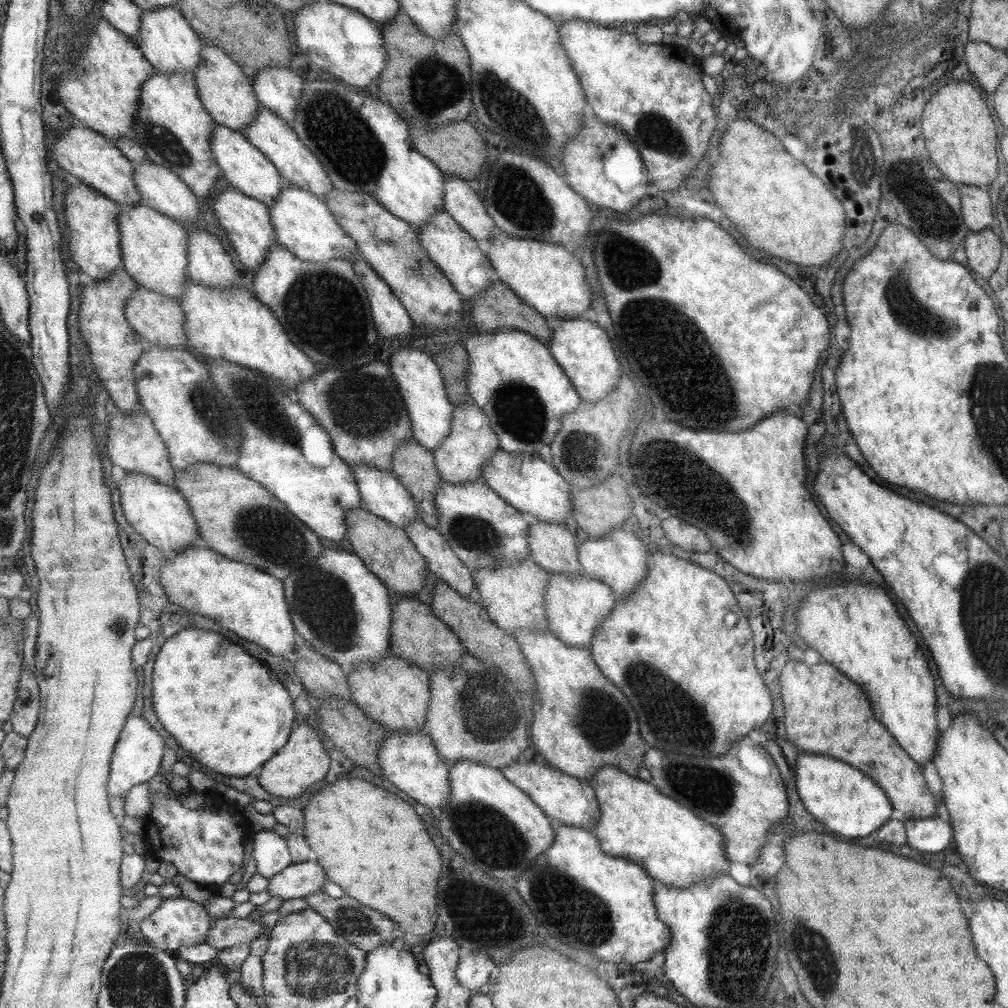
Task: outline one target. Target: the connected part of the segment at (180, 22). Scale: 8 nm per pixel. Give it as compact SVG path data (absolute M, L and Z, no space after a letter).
M176 5L164 6L149 12L144 11L140 38L140 49L160 72L168 74L195 72L197 74L198 66L204 62L202 57L202 52L204 52L203 38Z

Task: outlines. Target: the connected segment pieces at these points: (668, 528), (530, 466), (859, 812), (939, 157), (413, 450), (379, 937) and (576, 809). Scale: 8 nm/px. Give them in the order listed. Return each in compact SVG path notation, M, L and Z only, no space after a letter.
M675 516L665 518L661 522L661 526L663 526L663 532L665 532L665 538L669 542L677 544L679 548L689 550L689 552L707 552L709 550L709 540L695 526L687 524L687 522L683 522Z
M500 448L484 468L484 478L501 499L529 519L563 525L572 515L571 486L544 456L515 454Z
M803 754L797 758L795 786L805 810L827 830L841 834L841 838L863 838L880 830L891 816L891 803L884 789L876 781L863 776L859 770L825 756Z
M951 82L937 90L937 96L925 108L925 144L929 144L929 156L949 181L987 191L997 178L997 136L991 114L985 102L979 98L974 86L965 82Z
M412 440L404 442L396 454L394 454L394 470L400 481L411 491L416 509L420 512L420 518L431 528L439 529L441 515L435 506L437 492L444 487L445 480L436 466L436 456L432 450L425 448L425 445Z
M319 890L317 893L306 896L305 899L311 905L310 908L320 913L321 916L328 918L328 922L336 927L341 936L347 940L353 940L354 945L363 948L367 953L379 948L383 943L393 945L395 940L399 940L399 938L393 938L393 922L385 914L369 908L369 906L363 906L361 902L353 900L351 896L345 896L344 894L342 897L332 898L325 893L325 890Z
M529 756L527 760L519 760L511 766L506 766L502 771L513 784L517 785L517 788L521 789L521 792L527 794L545 812L554 824L560 823L588 830L596 826L600 818L600 806L596 792L586 782L553 769L549 765L539 765Z

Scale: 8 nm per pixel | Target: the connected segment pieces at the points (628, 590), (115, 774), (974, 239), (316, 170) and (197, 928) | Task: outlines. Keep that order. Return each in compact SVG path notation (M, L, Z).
M625 527L614 528L601 538L586 538L580 535L578 560L584 574L609 585L617 598L634 594L648 574L649 554L645 550L645 544L635 538L635 530Z
M130 716L121 738L116 744L108 782L108 793L111 796L127 798L131 788L149 782L159 774L163 754L165 754L165 740L159 736L159 732L143 716Z
M986 228L979 232L968 232L965 237L966 265L973 269L980 281L986 280L999 264L1001 242Z
M260 104L260 114L256 120L245 127L243 134L261 149L280 170L286 182L294 187L312 192L315 196L325 200L326 194L335 190L336 186L328 175L325 166L317 160L317 156L309 150L309 147L300 139L297 131L290 122L285 121L268 107Z
M187 897L163 898L159 910L155 910L143 923L140 924L141 933L145 941L162 951L176 953L181 947L205 944L209 929L213 928L215 919L207 913L205 907Z

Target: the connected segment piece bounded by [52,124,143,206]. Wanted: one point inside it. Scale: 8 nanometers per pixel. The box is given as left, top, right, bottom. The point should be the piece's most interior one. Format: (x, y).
(86, 154)

